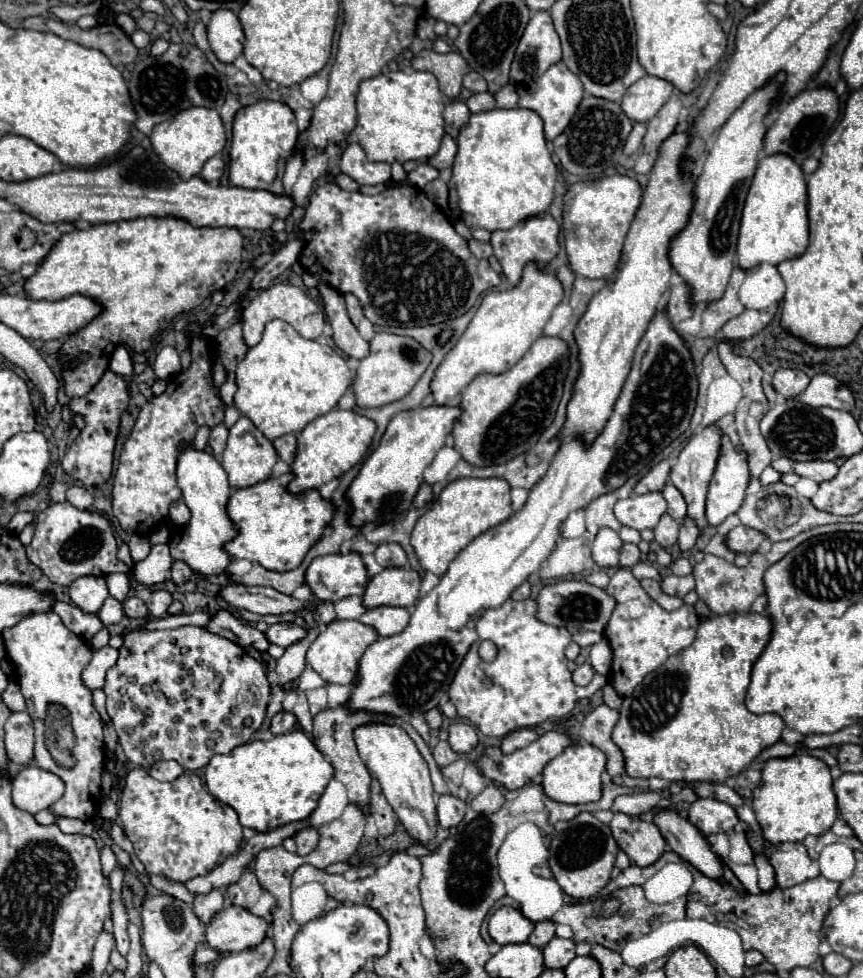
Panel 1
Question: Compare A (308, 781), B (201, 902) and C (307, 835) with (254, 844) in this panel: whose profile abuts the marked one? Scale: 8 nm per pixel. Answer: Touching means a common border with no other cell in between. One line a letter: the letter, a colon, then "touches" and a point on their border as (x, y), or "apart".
A: touches (281, 825)
B: touches (210, 891)
C: touches (301, 829)

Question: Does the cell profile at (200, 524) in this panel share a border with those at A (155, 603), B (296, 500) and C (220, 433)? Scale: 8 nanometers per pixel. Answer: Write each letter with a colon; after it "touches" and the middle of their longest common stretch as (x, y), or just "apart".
A: apart
B: touches (232, 523)
C: touches (212, 454)

